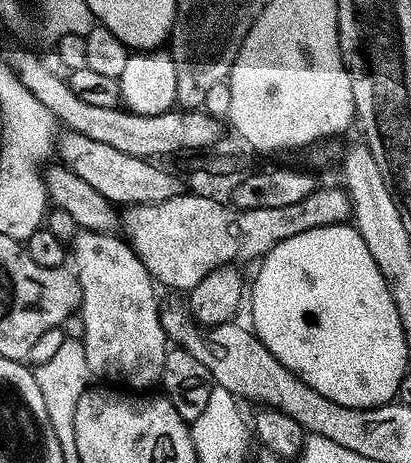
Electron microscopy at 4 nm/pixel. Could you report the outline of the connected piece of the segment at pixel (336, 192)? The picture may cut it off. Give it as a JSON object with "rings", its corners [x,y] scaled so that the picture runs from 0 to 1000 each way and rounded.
{"rings":[[[769,404],[752,428],[732,436],[713,436],[713,445],[664,445],[662,449],[574,449],[560,438],[540,441],[513,423],[455,423],[438,419],[401,436],[380,441],[321,441],[294,458],[294,497],[311,525],[338,551],[338,562],[355,575],[370,605],[406,622],[448,622],[462,626],[489,609],[518,583],[579,572],[579,562],[620,562],[650,551],[693,514],[713,514],[713,505],[742,505],[754,492],[779,492],[803,484],[837,482],[856,464],[854,432],[832,404]]]}

